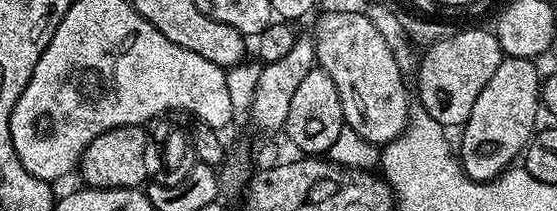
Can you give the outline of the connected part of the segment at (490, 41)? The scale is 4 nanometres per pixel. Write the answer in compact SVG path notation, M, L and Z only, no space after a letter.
M471 27L468 31L459 29L455 36L437 40L422 52L419 60L419 99L418 106L433 117L443 128L462 128L473 113L473 104L481 89L489 82L489 77L497 70L497 65L505 58L497 37L490 31Z

